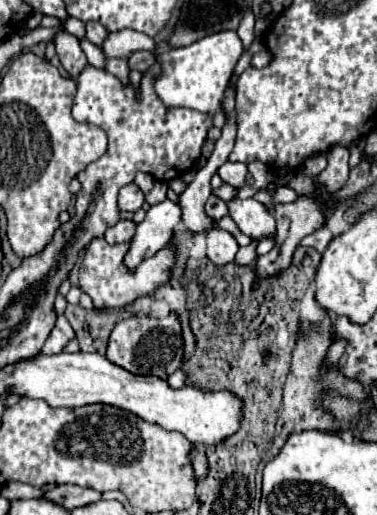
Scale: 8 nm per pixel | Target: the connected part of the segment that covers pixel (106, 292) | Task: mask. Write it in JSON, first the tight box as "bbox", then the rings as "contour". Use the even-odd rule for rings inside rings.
{"bbox":[79,238,175,310],"contour":[[[99,238],[87,246],[85,258],[83,258],[81,268],[79,268],[79,285],[83,292],[87,292],[93,298],[93,304],[99,310],[123,308],[123,306],[131,304],[135,298],[151,294],[157,286],[165,284],[171,278],[169,268],[173,266],[173,260],[175,260],[173,246],[167,246],[167,248],[159,250],[159,254],[155,254],[155,258],[141,262],[139,270],[135,274],[127,274],[127,268],[123,266],[123,254],[127,254],[127,246],[129,246],[127,242],[111,246],[103,238]]]}

